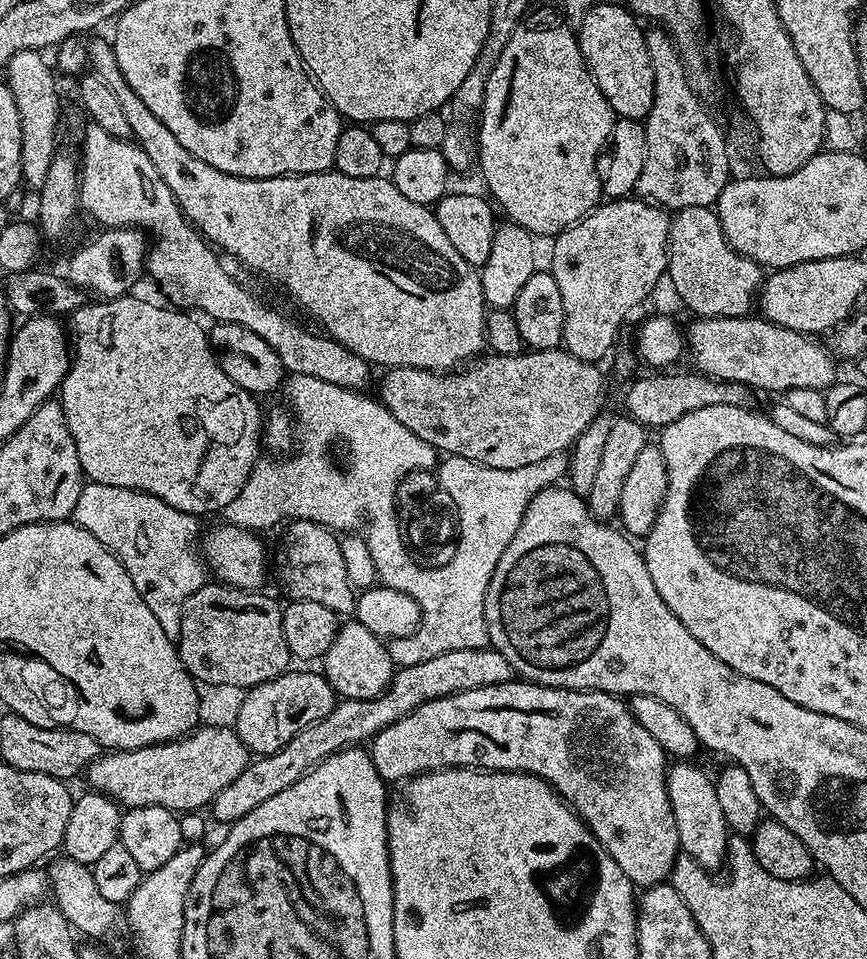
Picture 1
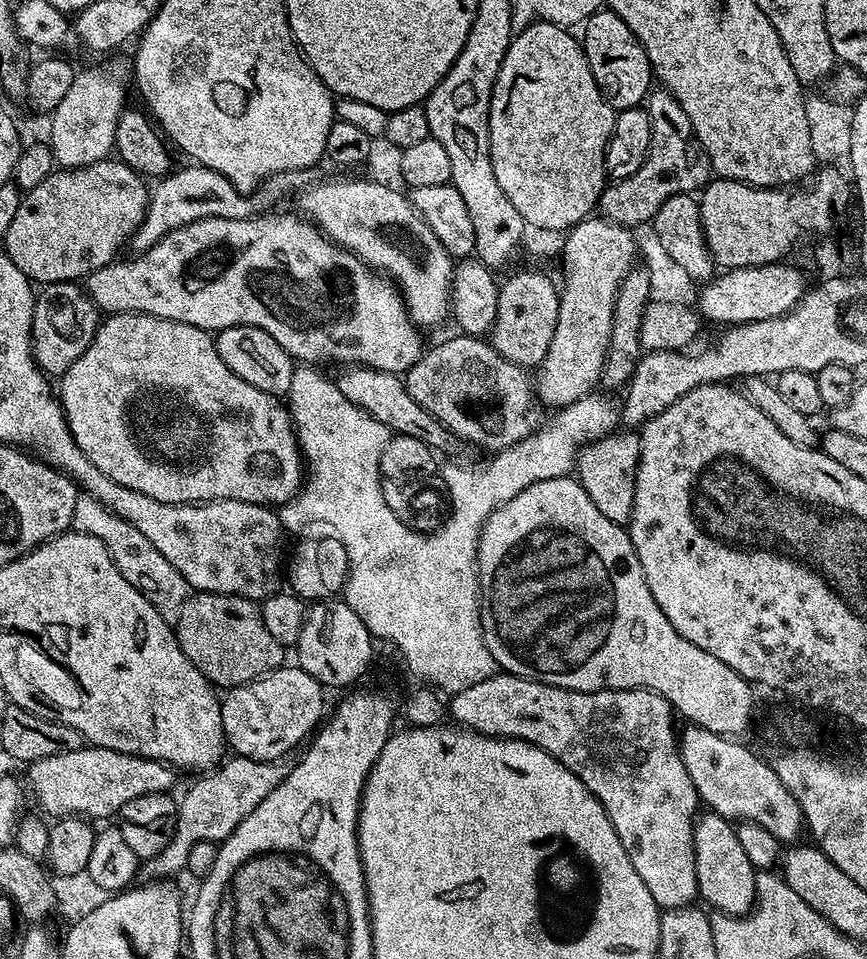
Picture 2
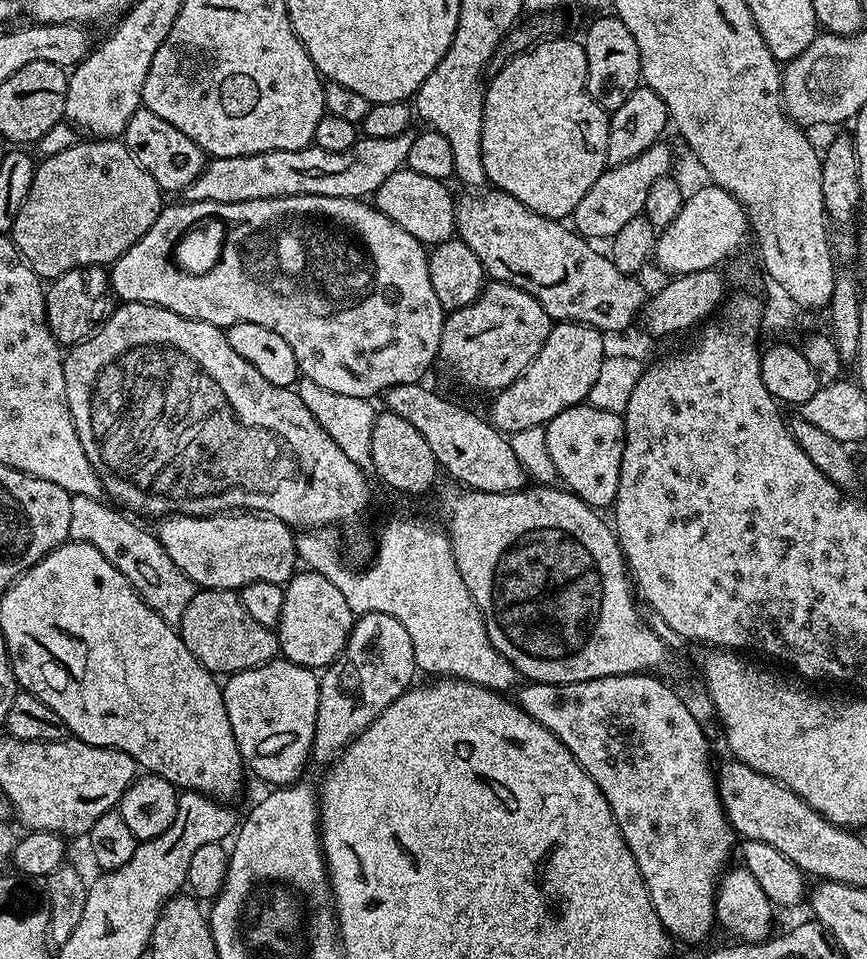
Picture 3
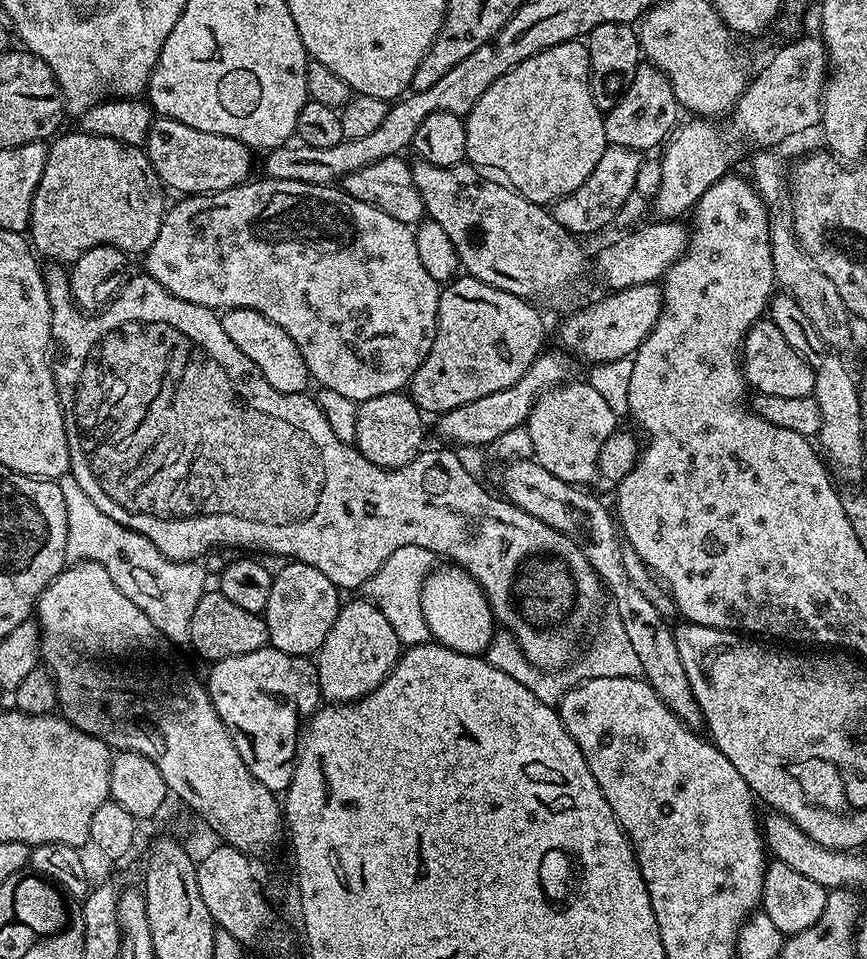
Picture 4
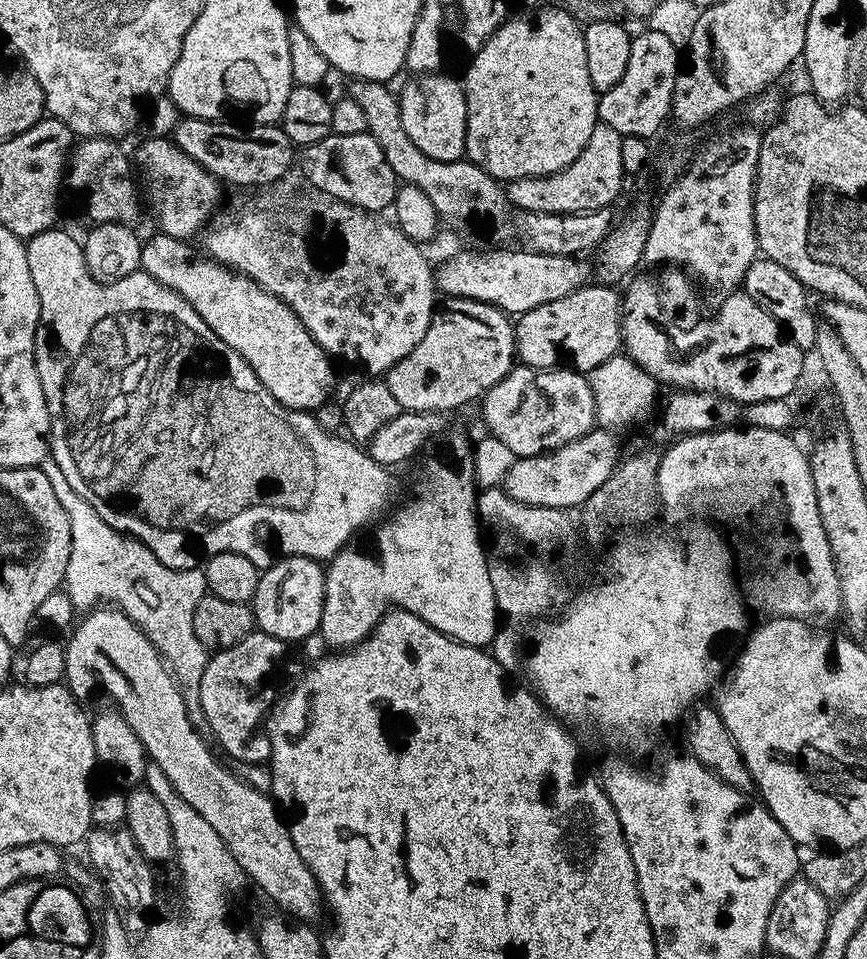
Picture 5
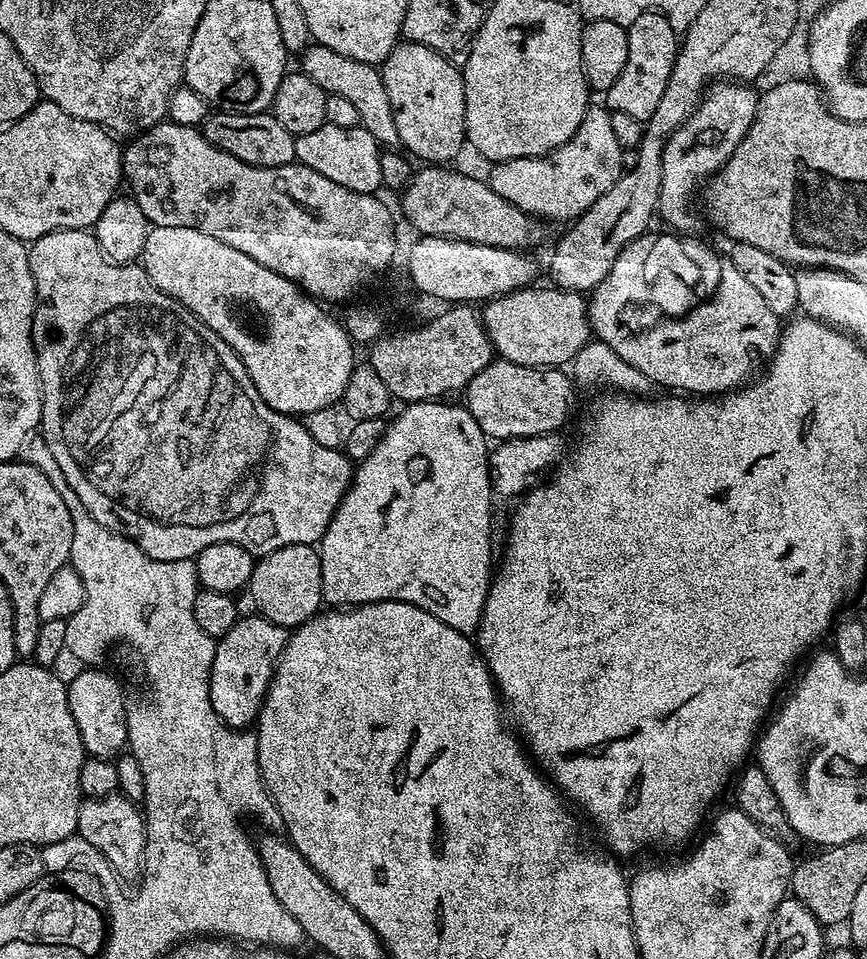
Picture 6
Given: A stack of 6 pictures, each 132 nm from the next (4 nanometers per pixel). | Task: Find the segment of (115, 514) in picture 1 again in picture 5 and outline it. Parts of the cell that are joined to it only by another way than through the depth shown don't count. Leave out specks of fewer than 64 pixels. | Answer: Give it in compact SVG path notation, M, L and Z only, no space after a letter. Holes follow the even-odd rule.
M49 458L44 461L42 467L46 478L50 478L50 486L54 489L58 502L62 502L62 510L66 510L66 518L70 518L70 538L72 539L70 562L66 566L62 588L67 592L73 609L77 613L84 614L103 602L105 605L115 606L125 612L144 631L146 638L150 638L150 642L160 652L164 663L172 669L172 677L176 679L176 685L180 687L180 692L184 695L193 724L203 725L200 687L202 686L202 674L206 674L210 653L202 646L202 642L198 642L198 634L194 634L194 609L208 592L203 567L171 568L166 566L141 540L119 532L108 525L100 517L98 510L94 510L94 506L90 506L90 502L86 502L86 498L82 498L82 494L78 494L78 490L74 490L70 482L66 482L58 462Z

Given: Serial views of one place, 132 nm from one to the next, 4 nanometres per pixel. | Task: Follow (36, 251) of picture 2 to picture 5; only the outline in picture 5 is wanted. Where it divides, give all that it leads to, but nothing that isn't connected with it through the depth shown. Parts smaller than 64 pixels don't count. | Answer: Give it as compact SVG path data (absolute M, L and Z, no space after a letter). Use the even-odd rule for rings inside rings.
M89 136L73 147L66 169L66 184L80 195L84 212L92 224L135 225L142 208L142 196L134 175L134 164L119 148L115 139L106 136Z

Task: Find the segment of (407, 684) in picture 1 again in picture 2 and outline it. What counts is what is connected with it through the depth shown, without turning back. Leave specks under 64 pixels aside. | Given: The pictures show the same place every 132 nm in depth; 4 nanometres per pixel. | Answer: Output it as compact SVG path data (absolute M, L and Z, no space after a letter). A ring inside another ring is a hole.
M292 754L279 756L276 760L255 760L233 755L231 758L225 759L215 770L201 775L204 777L194 781L185 790L184 797L179 797L174 834L170 838L166 850L162 850L143 865L143 875L146 874L145 877L148 878L176 878L180 871L183 873L187 869L187 856L198 842L223 842L227 836L234 834L234 830L238 830L238 826L248 817L250 810L254 810L254 806L258 806L258 802L262 802L262 798L267 798L274 791L274 786L278 786L288 777L290 770L294 770L296 761L297 757Z

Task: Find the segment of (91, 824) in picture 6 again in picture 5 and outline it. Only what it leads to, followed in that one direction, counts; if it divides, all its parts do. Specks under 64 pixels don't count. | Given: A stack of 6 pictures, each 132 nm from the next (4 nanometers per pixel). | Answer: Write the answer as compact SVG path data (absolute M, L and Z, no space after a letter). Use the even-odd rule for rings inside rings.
M93 827L86 837L87 844L88 860L100 871L100 880L104 883L105 890L108 891L111 907L119 914L121 922L129 933L143 933L150 923L148 911L156 904L156 880L152 877L153 865L142 854L142 850L138 850L138 842L134 842L134 838L126 830Z

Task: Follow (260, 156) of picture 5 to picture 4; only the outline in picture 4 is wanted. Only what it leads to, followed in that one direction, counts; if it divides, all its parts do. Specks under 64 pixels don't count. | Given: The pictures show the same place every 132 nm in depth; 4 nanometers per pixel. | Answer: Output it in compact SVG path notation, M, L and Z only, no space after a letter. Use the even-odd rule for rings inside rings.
M165 116L153 119L146 151L161 184L165 189L180 192L176 194L211 194L230 190L253 175L253 149L238 142L238 138L206 134L206 130L194 130L194 126L186 126Z

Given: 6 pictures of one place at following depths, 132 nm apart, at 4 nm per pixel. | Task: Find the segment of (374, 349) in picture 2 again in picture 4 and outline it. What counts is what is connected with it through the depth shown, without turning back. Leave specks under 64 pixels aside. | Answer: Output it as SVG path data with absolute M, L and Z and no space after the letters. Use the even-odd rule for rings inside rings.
M267 178L249 179L234 186L230 190L222 190L211 194L192 194L180 198L176 205L169 207L164 213L162 230L158 230L158 238L154 238L154 246L143 253L143 271L153 276L170 294L182 298L186 302L194 302L198 306L206 306L213 310L230 308L249 308L258 310L270 322L282 326L290 338L294 338L294 346L302 354L308 367L309 377L317 380L317 385L326 390L335 390L345 398L354 401L378 398L378 394L390 394L401 391L411 381L412 376L422 366L426 354L430 354L430 346L436 333L438 318L438 302L441 285L424 269L418 259L418 246L414 246L415 231L409 225L398 222L398 218L390 218L382 210L370 206L366 202L358 202L358 198L350 198L343 187L332 184L311 184L310 182L290 182L289 180L270 180Z

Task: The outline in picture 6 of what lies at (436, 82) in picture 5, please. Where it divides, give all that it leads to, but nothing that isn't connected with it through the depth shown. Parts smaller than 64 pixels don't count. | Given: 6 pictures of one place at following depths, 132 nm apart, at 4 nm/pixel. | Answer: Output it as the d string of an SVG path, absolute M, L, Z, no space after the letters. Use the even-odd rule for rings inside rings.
M400 42L384 59L380 77L390 97L400 144L413 157L424 160L420 162L452 162L448 160L454 159L466 144L466 90L461 69L430 46Z

